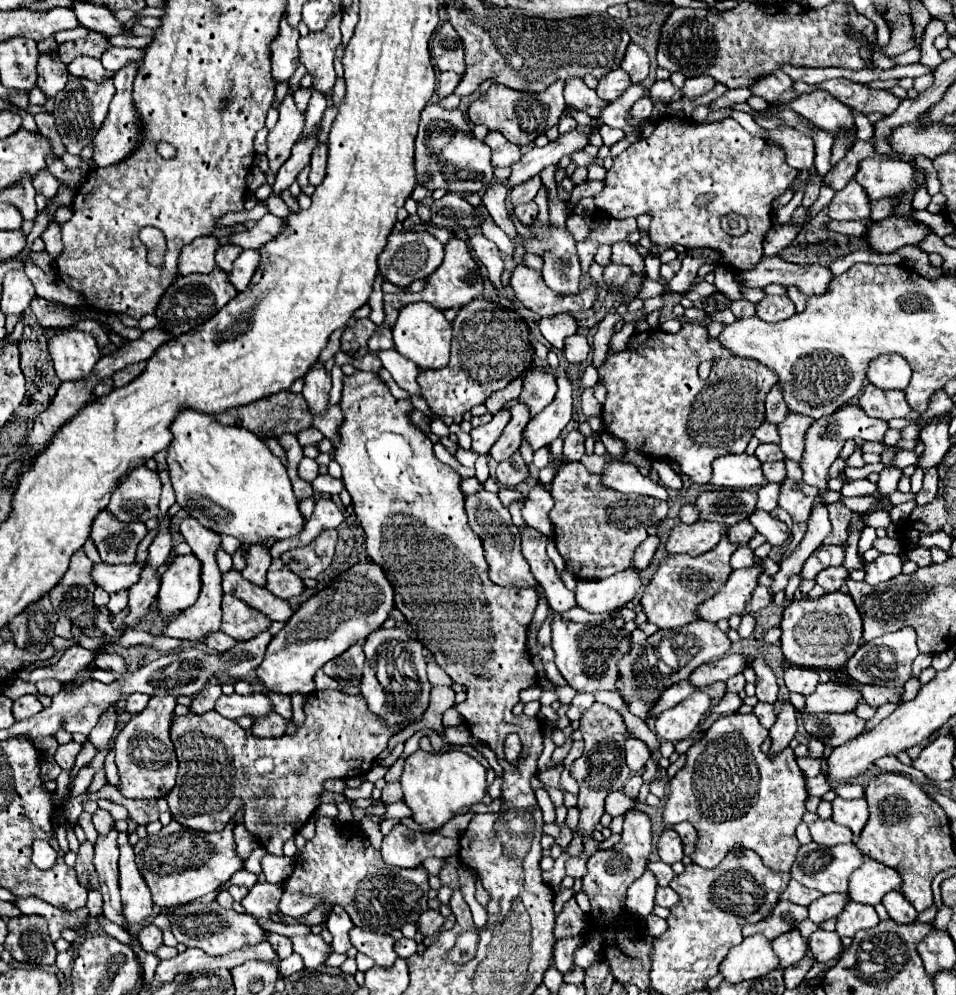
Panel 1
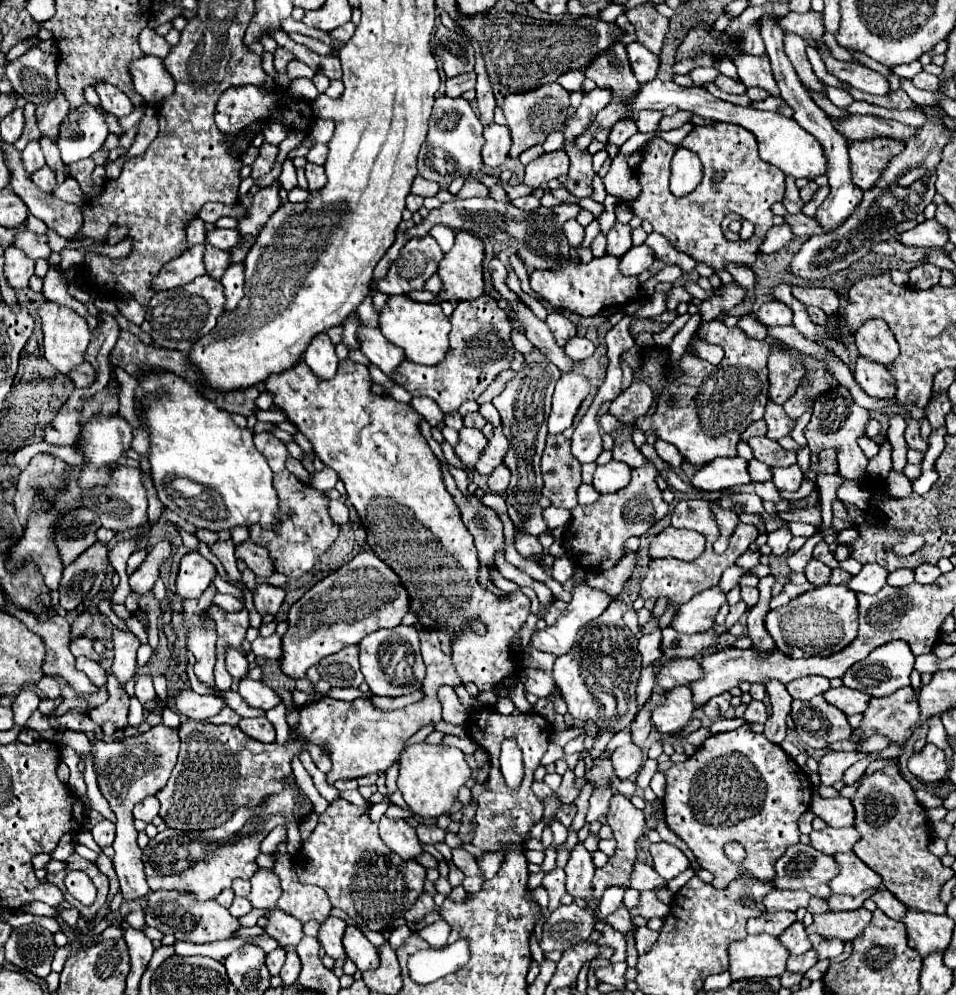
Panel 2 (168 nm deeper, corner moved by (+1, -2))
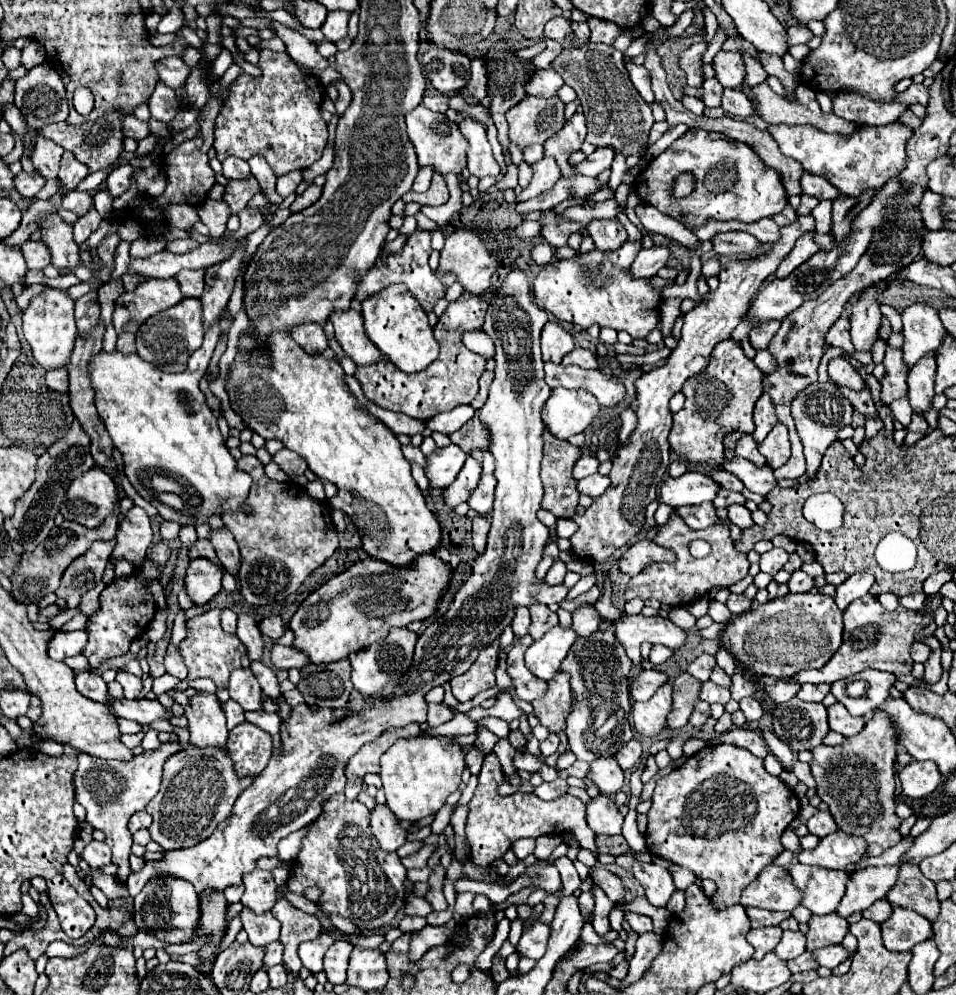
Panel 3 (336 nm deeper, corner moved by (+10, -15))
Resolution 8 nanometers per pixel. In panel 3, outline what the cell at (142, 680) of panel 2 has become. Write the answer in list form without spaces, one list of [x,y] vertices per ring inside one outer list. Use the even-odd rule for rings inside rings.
[[[118,671],[116,675],[116,681],[124,687],[124,697],[128,699],[136,699],[140,689],[142,689],[142,679],[132,675],[132,673],[126,673],[126,671]]]

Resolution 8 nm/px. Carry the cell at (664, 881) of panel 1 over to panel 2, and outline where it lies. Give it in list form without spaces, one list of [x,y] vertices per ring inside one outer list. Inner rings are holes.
[[[637,862],[633,866],[633,874],[631,874],[629,886],[639,890],[639,892],[643,892],[643,890],[665,890],[667,882],[653,870],[653,866]]]

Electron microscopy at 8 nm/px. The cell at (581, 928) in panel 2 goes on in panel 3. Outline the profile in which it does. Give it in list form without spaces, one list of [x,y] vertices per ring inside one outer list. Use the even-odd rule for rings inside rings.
[[[534,923],[532,927],[524,929],[524,933],[516,945],[516,951],[522,957],[530,957],[530,959],[538,961],[546,951],[548,937],[550,937],[550,927],[546,923]]]

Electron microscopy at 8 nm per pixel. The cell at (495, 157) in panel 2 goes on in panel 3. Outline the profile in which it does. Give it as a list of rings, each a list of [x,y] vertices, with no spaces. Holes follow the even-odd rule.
[[[464,117],[458,123],[458,129],[468,139],[468,151],[466,151],[468,171],[476,177],[484,177],[484,175],[496,177],[496,175],[500,175],[500,167],[494,161],[492,147],[490,147],[488,137],[486,137],[486,127],[482,123],[478,123],[476,119]]]

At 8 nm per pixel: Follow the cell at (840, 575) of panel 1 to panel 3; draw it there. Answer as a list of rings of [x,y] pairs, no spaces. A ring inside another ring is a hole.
[[[794,571],[788,581],[788,589],[790,593],[808,593],[814,589],[814,579],[804,571]]]

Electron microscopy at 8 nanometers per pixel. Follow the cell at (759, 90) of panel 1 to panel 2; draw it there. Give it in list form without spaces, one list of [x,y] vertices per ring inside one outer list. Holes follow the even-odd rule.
[[[743,54],[743,58],[739,58],[739,62],[733,62],[733,64],[737,66],[737,74],[747,88],[757,86],[767,90],[771,96],[779,96],[779,86],[771,74],[771,66],[767,58]]]

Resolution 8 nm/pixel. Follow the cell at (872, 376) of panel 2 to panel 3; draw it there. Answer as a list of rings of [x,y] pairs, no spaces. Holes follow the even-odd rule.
[[[842,357],[832,359],[828,363],[828,375],[840,387],[848,387],[848,389],[856,389],[856,391],[860,391],[864,387],[864,381],[858,375],[858,371],[848,363],[848,359],[842,359]]]

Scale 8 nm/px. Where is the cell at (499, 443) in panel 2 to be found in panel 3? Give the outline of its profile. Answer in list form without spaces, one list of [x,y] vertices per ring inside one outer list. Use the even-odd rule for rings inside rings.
[[[468,457],[466,463],[464,463],[464,467],[460,469],[460,473],[456,475],[456,479],[442,491],[444,503],[454,509],[456,505],[468,501],[468,497],[474,491],[474,487],[478,485],[478,475],[480,473],[482,473],[480,463],[474,457]]]

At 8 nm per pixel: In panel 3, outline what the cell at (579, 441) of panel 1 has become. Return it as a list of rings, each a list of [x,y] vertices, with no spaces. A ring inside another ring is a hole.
[[[584,455],[576,465],[574,465],[574,479],[584,479],[584,477],[588,477],[588,475],[592,475],[592,473],[596,473],[598,471],[598,459],[596,457],[590,457],[590,455]]]

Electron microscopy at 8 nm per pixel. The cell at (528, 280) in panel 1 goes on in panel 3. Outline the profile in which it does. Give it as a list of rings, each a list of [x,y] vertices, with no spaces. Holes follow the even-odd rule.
[[[626,239],[616,253],[598,249],[590,253],[578,251],[572,259],[554,261],[554,265],[548,265],[538,273],[534,281],[534,301],[538,307],[550,311],[556,319],[574,323],[582,329],[596,323],[616,331],[624,329],[632,335],[632,339],[646,339],[658,325],[662,289],[650,285],[650,279],[630,275],[630,265],[640,249],[640,239]]]

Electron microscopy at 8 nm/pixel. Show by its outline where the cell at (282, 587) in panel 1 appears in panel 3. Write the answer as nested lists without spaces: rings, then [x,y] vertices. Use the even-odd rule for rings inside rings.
[[[222,527],[222,529],[210,529],[210,541],[216,549],[216,555],[220,559],[220,563],[224,565],[224,569],[228,573],[238,573],[240,567],[240,553],[238,553],[238,543],[234,541],[232,533]]]

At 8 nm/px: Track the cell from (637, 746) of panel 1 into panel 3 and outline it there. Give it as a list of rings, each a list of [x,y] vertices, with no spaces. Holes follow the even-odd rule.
[[[614,757],[596,759],[594,763],[590,763],[588,779],[598,787],[600,793],[614,795],[624,785],[624,771],[618,767],[618,763],[616,763]]]

